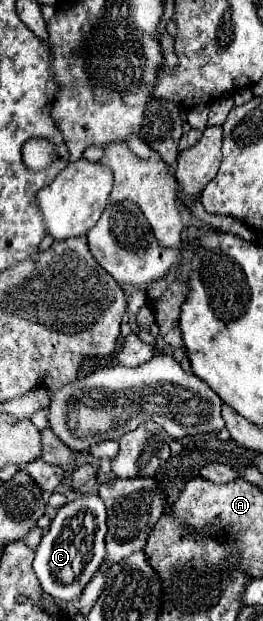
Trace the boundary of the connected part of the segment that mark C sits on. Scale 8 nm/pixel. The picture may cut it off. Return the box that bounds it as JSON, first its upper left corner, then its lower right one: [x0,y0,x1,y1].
[34,493,108,601]

